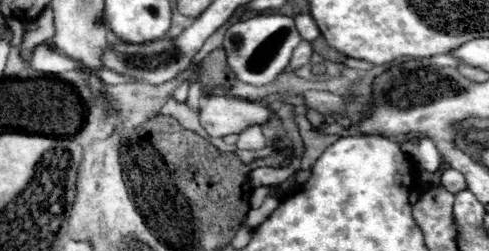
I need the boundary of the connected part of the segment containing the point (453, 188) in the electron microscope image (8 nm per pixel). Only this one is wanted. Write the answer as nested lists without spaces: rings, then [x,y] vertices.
[[[447,169],[443,171],[441,175],[441,185],[445,189],[449,189],[449,193],[459,193],[463,191],[467,185],[465,185],[465,177],[457,171],[457,169]]]

